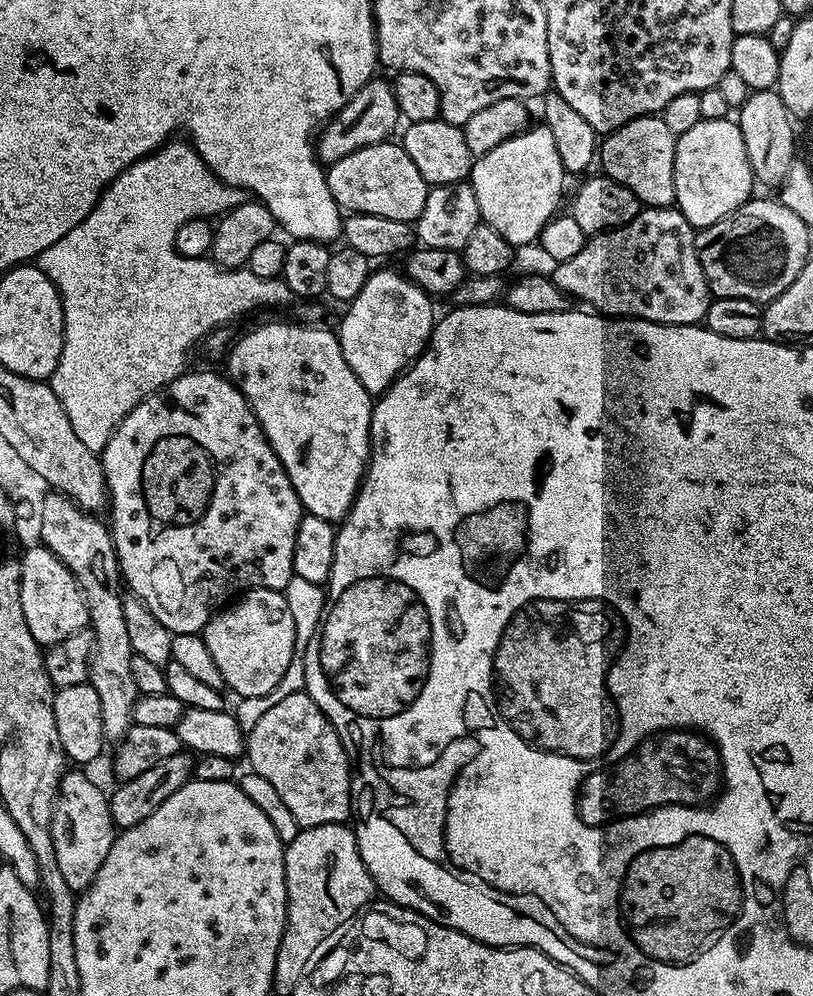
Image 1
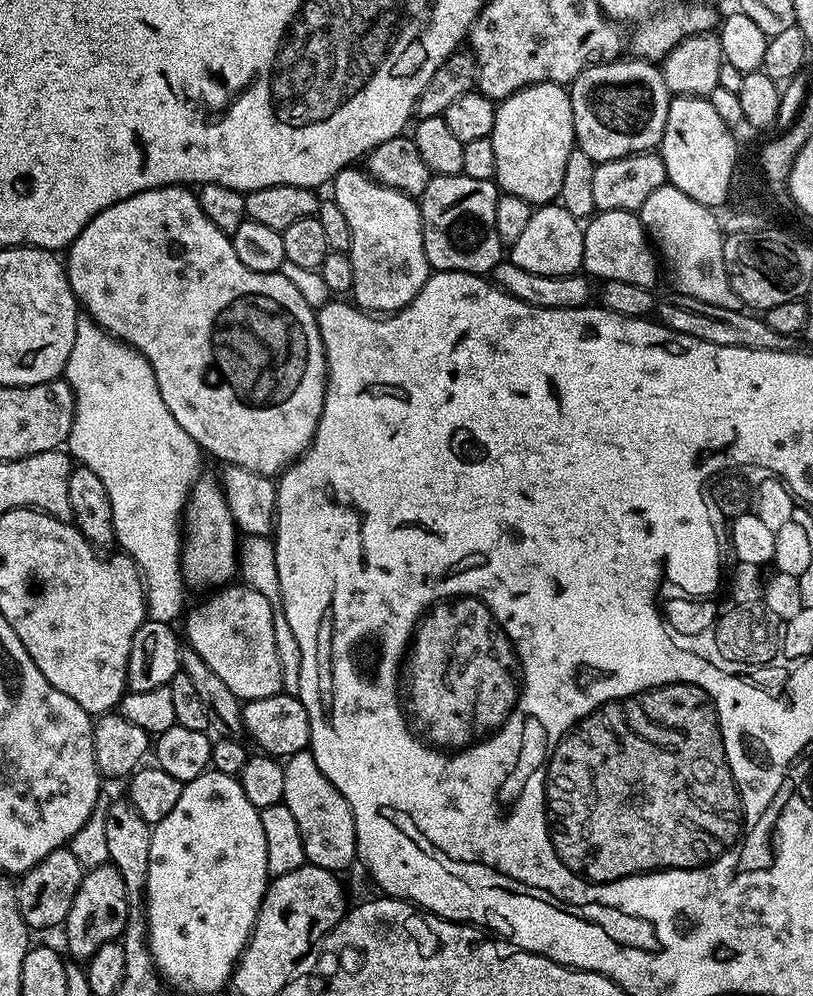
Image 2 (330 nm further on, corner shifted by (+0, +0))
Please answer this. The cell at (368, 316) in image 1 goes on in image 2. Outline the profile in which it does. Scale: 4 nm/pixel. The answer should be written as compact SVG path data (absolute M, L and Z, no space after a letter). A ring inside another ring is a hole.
M359 167L343 168L331 181L338 210L350 226L350 255L354 266L354 286L350 296L359 307L373 314L391 314L404 308L428 281L430 269L424 253L424 231L420 206L413 197L397 188L377 184Z

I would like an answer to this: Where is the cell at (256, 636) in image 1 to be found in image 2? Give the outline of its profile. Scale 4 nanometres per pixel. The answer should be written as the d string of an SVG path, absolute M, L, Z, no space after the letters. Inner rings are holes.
M225 586L213 591L209 600L204 600L192 613L187 613L183 621L183 635L188 635L187 643L196 651L206 666L226 682L226 686L233 691L241 702L270 698L277 695L282 689L282 670L278 662L278 646L274 646L274 618L270 610L270 602L258 594L258 590L247 586Z

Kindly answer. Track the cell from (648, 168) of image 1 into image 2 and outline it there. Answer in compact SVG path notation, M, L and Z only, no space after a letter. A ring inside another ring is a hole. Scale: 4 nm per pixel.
M617 58L607 62L591 64L570 85L572 117L576 131L576 144L594 161L617 160L633 156L635 152L650 152L659 145L666 130L670 93L655 63L639 58Z

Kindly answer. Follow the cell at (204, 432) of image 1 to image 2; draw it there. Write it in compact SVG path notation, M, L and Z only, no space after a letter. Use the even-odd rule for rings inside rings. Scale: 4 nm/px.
M201 475L188 495L182 521L180 563L185 585L189 589L219 590L231 585L237 575L238 529L224 497L224 489L215 475Z

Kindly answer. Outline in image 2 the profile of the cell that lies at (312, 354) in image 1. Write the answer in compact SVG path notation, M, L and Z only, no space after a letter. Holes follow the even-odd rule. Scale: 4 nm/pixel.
M171 184L165 188L155 188L134 194L122 202L114 202L106 210L102 210L74 238L74 242L66 249L66 271L70 290L76 295L79 307L100 328L104 328L112 336L117 336L123 344L137 348L150 362L154 370L154 378L158 378L158 390L162 390L162 402L170 406L170 414L178 421L178 426L194 438L194 442L205 453L208 452L225 465L242 466L246 470L254 470L263 476L275 477L289 468L304 451L316 433L316 427L324 405L324 391L328 385L328 359L322 346L322 338L318 330L316 312L306 304L306 300L279 272L259 272L250 270L238 262L238 254L232 249L232 237L229 233L218 230L206 214L202 214L202 206L198 202L196 192L191 187Z

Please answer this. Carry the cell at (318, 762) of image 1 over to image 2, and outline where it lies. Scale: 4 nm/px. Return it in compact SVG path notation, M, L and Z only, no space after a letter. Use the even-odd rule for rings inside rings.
M305 750L287 757L283 766L286 790L282 803L288 807L290 814L294 814L294 822L298 822L305 861L337 874L343 873L343 868L358 860L356 827L346 798L330 782L330 778L318 770L318 762L314 762L311 751Z

